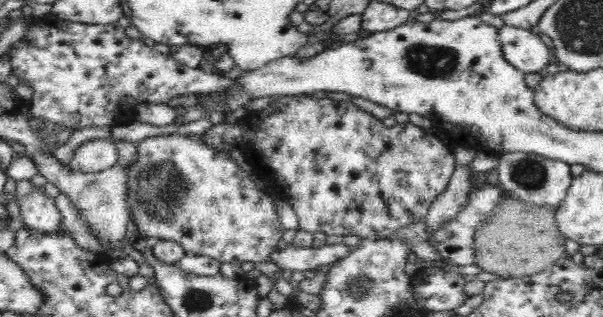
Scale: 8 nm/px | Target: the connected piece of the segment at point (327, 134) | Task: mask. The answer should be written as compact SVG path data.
M309 95L278 97L262 111L238 115L238 121L234 126L225 122L213 125L202 134L202 139L208 145L216 147L218 151L224 153L230 153L230 150L234 147L236 150L240 150L247 159L247 163L251 164L254 174L261 178L268 190L282 196L292 205L299 220L299 228L312 234L325 232L327 235L336 234L336 236L342 235L344 237L346 235L358 235L364 239L392 238L402 226L427 216L431 203L446 190L455 170L453 150L446 145L444 140L426 132L425 127L418 127L410 122L405 125L397 124L394 127L386 127L382 123L382 119L376 118L368 111L361 110L351 101L336 101L334 97L320 98L320 100Z

